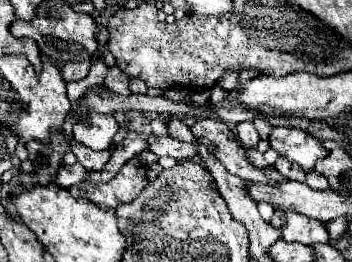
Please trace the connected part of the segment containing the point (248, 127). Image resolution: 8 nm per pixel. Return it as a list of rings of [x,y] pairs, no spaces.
[[[241,122],[237,124],[237,138],[245,148],[253,148],[259,142],[259,134],[253,126],[253,122]]]

